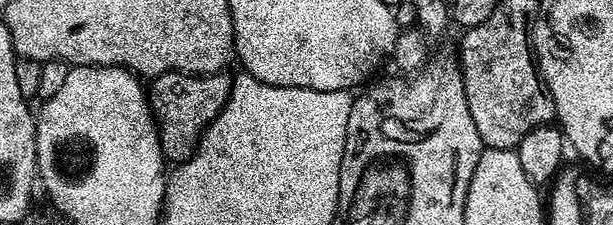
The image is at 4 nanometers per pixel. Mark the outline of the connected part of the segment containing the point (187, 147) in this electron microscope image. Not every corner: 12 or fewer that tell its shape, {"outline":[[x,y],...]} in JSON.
{"outline":[[225,72],[162,73],[148,100],[167,162],[188,161],[230,98]]}

